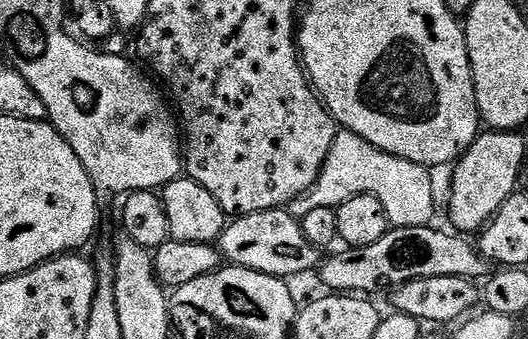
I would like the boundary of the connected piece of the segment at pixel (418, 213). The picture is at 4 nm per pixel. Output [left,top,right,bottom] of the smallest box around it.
[290,130,436,227]

